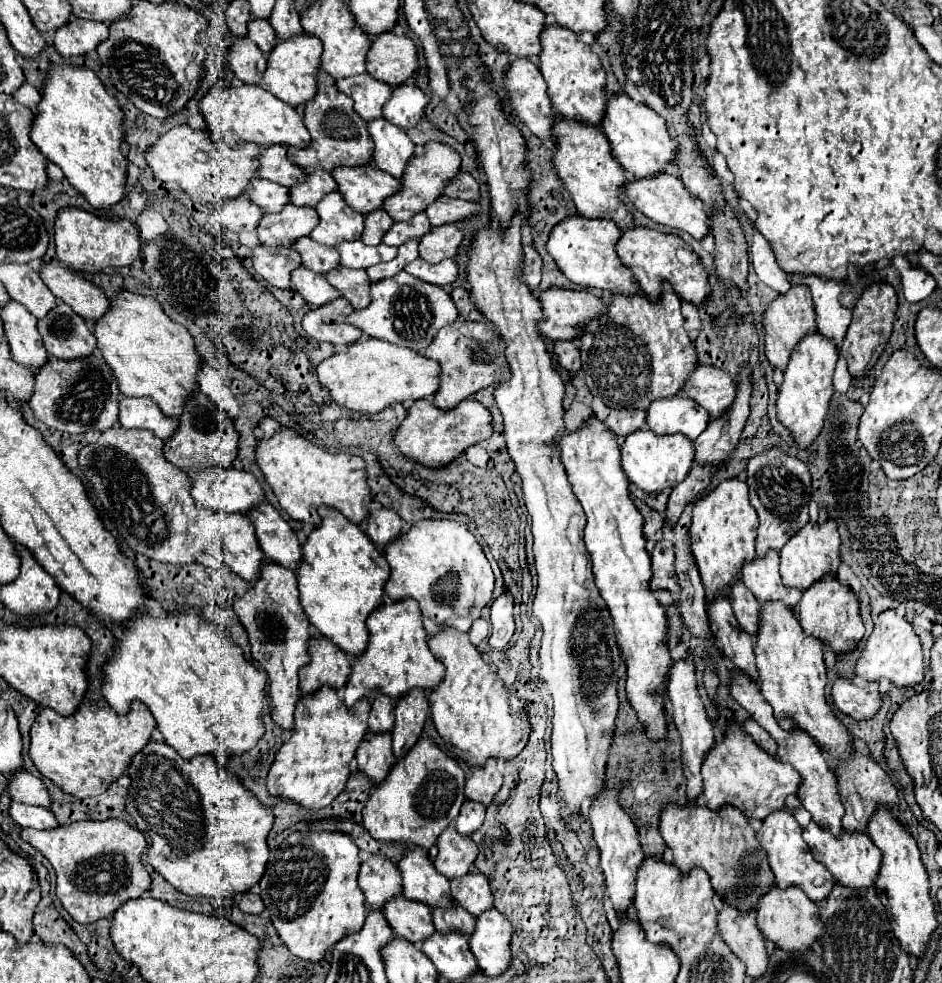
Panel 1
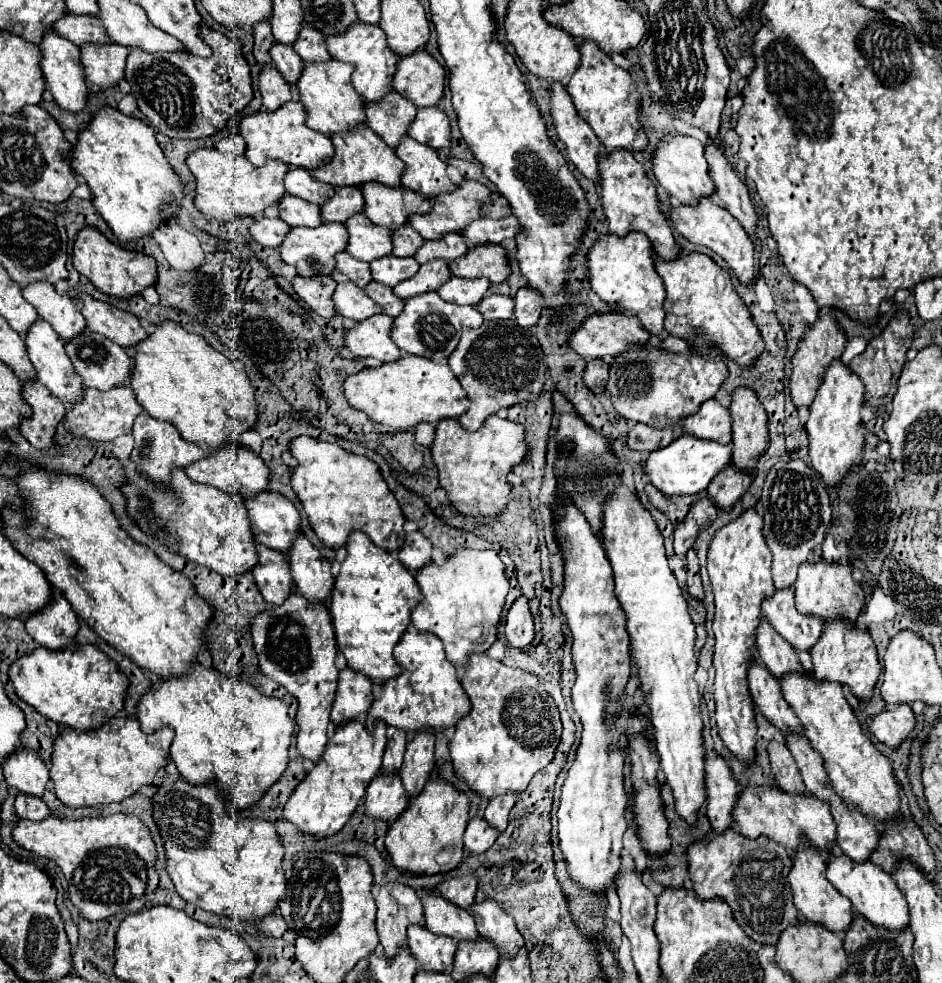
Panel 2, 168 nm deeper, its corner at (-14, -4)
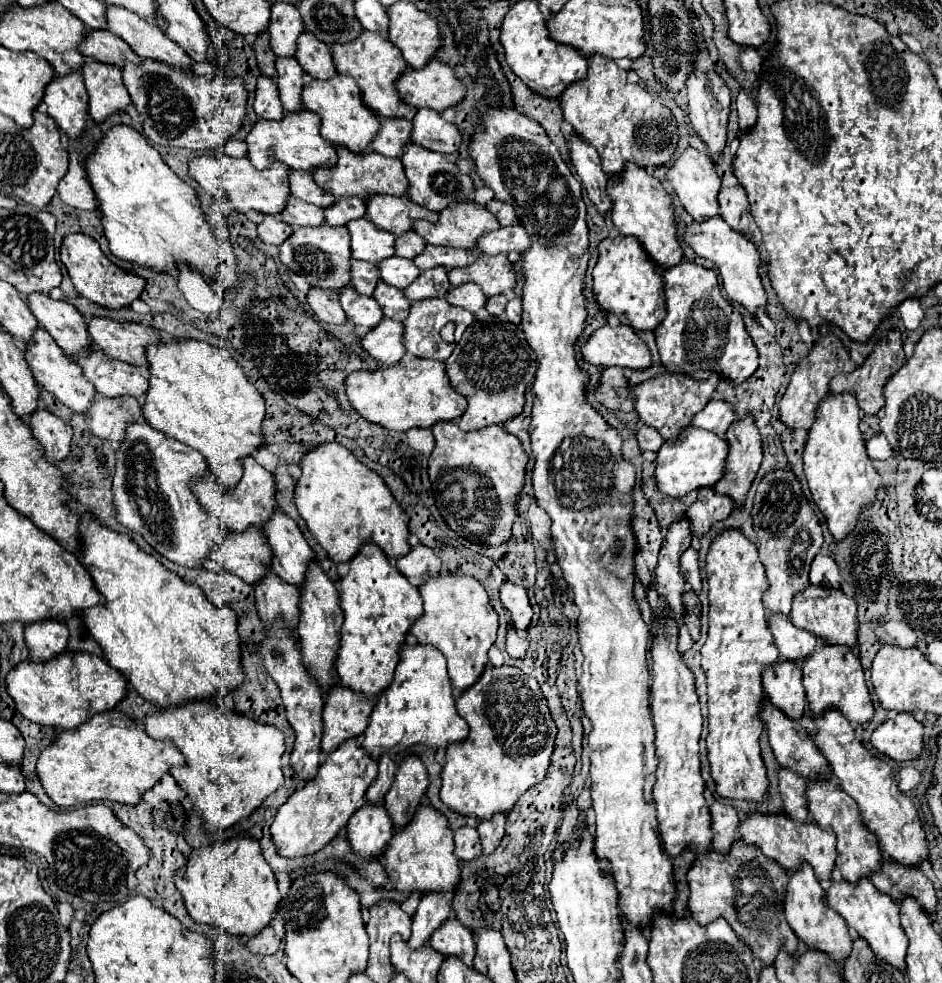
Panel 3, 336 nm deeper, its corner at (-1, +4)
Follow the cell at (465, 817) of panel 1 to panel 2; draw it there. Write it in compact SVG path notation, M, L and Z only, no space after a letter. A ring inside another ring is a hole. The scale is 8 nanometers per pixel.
M470 818L466 834L464 834L464 846L472 852L472 854L480 854L486 852L494 840L498 838L500 832L496 832L496 828L492 828L484 818Z

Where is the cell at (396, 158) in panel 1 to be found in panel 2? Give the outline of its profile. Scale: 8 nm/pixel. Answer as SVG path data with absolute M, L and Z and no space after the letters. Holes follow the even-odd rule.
M402 136L396 146L396 156L404 162L402 186L420 192L426 198L434 198L442 192L454 188L450 178L446 176L446 164L440 160L434 148L426 144L416 144L410 136Z

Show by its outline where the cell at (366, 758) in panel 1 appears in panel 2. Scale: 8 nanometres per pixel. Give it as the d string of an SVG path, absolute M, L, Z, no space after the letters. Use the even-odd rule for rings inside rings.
M380 770L376 774L376 780L372 780L372 784L368 784L366 814L390 822L390 820L398 818L398 814L406 808L406 804L408 804L406 790L402 786L398 772L388 776L388 772Z

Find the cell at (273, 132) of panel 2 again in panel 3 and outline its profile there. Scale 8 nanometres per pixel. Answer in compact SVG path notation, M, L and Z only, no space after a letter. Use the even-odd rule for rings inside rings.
M301 110L295 114L287 114L283 120L273 122L273 120L259 120L253 130L247 136L247 146L249 146L249 154L247 158L251 160L251 164L259 170L269 168L271 158L287 164L291 170L307 170L307 172L315 172L317 168L333 168L337 164L337 152L335 146L329 144L327 140L323 140L319 136L319 116L309 112L309 110Z

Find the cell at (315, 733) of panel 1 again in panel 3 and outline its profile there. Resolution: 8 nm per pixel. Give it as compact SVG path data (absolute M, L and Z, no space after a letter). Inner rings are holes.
M357 740L341 744L321 764L315 780L307 782L279 808L275 822L271 824L271 838L277 852L285 858L303 858L325 848L339 834L339 830L347 826L347 820L365 804L365 792L375 776L377 762L367 756Z

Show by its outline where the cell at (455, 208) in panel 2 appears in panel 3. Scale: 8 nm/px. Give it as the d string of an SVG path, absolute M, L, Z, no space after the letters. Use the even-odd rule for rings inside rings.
M457 202L445 208L439 214L437 224L431 224L427 220L417 220L413 224L413 230L423 236L427 244L463 250L475 248L479 236L499 228L501 224L495 220L495 216L491 216L491 212L485 210L485 206L469 202Z

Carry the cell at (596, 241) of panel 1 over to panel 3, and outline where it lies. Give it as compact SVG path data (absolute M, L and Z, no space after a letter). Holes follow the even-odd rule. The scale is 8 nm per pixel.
M619 236L617 240L603 240L599 244L599 262L593 268L593 294L601 308L615 314L623 324L631 326L633 330L655 330L665 316L665 292L663 292L663 276L657 274L657 266L647 252L643 252L639 240L635 236Z

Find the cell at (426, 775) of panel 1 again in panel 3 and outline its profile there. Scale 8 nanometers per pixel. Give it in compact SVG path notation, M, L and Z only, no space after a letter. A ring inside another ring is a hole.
M419 806L413 820L403 830L395 830L385 852L385 870L393 888L405 894L455 892L459 884L459 860L453 854L453 832L447 818L431 806Z

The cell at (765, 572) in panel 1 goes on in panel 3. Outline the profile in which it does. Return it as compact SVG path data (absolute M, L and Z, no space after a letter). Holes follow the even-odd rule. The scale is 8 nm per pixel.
M773 614L769 628L773 632L775 644L781 652L783 660L789 662L803 662L811 652L817 648L817 638L811 636L807 630L801 630L789 622L789 618L781 614Z

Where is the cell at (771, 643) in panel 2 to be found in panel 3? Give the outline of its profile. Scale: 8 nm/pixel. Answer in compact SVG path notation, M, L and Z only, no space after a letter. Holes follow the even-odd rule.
M785 660L763 672L767 698L793 720L799 720L805 714L805 690L801 678L801 666Z

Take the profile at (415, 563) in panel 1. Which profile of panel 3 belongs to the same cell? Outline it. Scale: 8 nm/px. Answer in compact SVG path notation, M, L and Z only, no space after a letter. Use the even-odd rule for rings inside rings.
M439 574L427 578L421 588L421 598L425 602L423 616L413 624L411 634L419 644L431 644L447 658L447 670L451 684L457 692L465 692L487 666L487 652L495 642L497 634L497 612L489 604L485 588L469 576L459 574Z

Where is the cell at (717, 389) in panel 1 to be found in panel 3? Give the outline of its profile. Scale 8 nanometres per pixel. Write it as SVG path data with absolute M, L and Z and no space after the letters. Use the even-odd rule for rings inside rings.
M751 416L735 422L727 430L729 440L729 456L727 456L727 470L723 480L715 484L717 494L731 496L737 508L745 504L747 492L757 476L757 470L763 462L761 438L755 430L755 422Z

